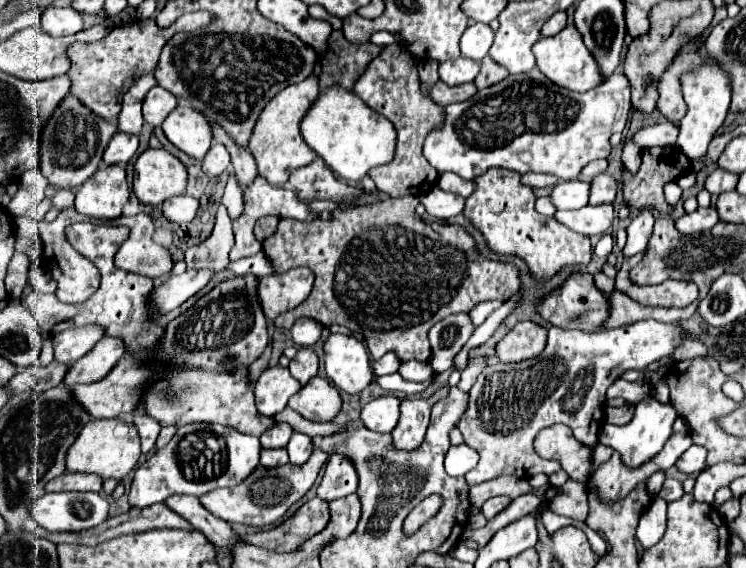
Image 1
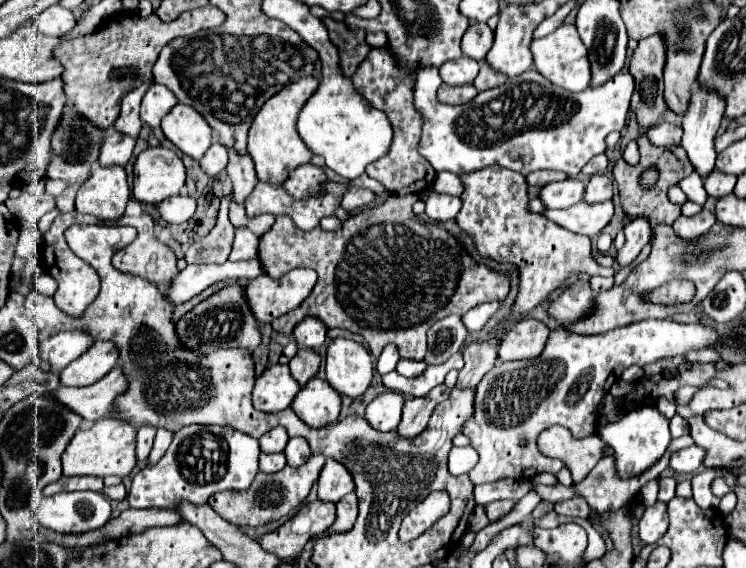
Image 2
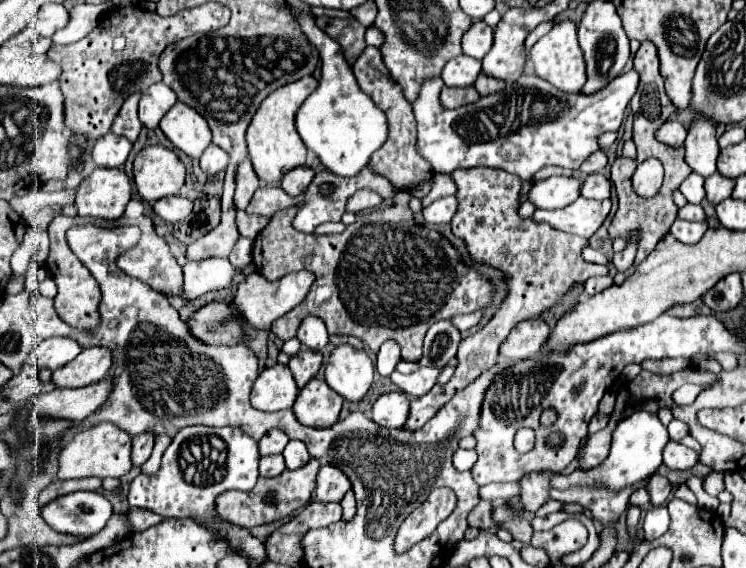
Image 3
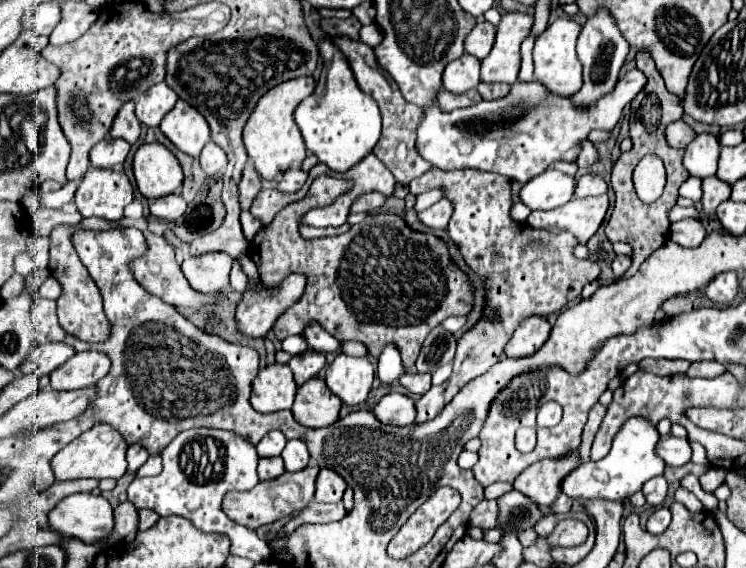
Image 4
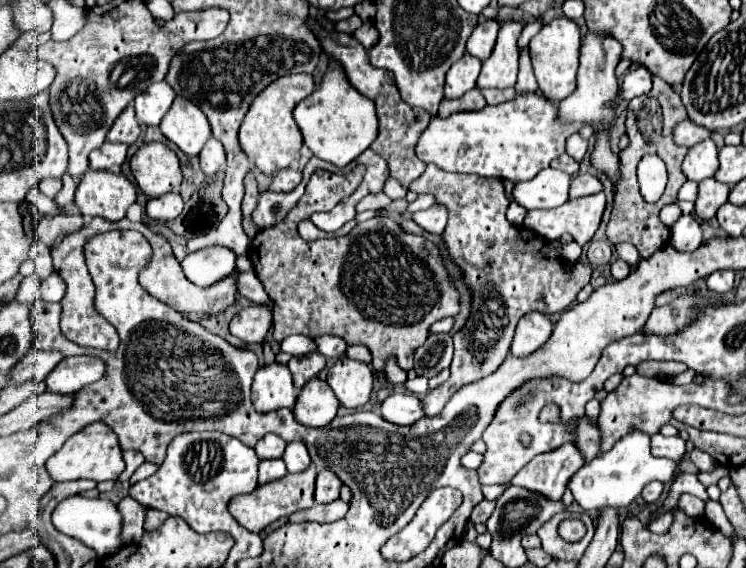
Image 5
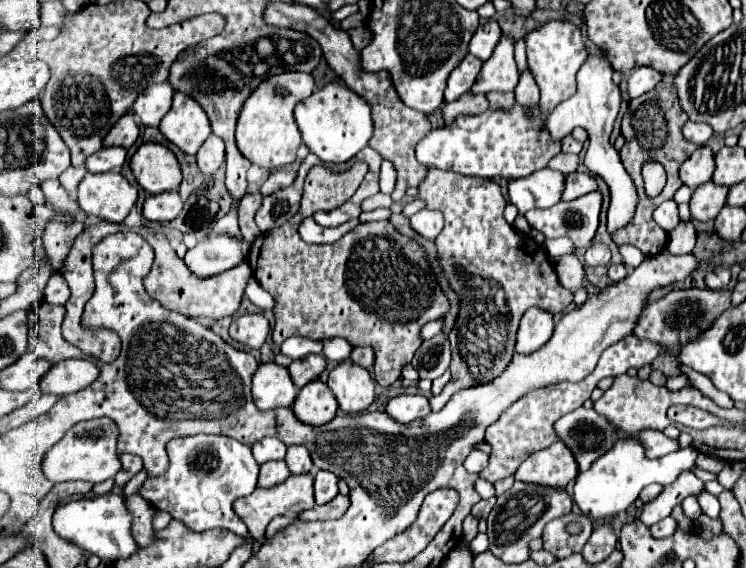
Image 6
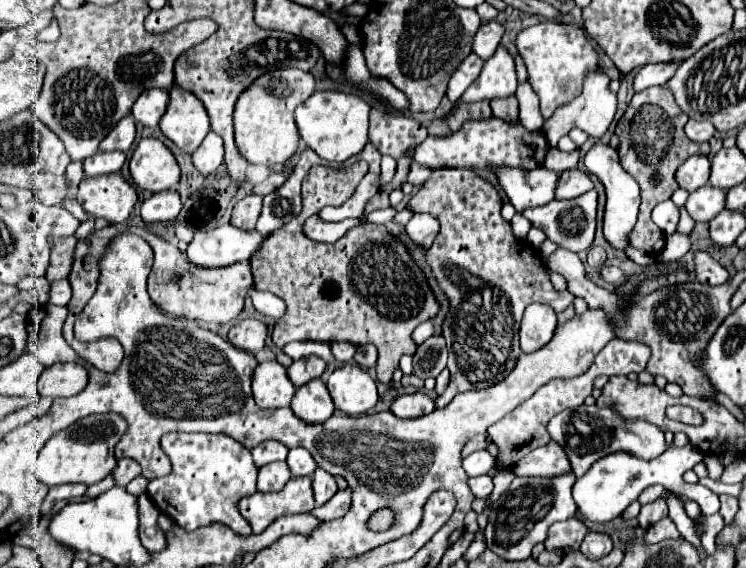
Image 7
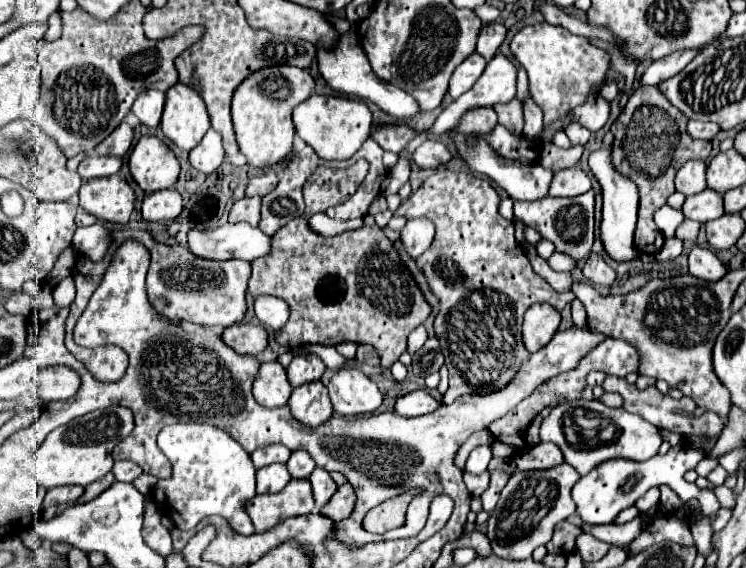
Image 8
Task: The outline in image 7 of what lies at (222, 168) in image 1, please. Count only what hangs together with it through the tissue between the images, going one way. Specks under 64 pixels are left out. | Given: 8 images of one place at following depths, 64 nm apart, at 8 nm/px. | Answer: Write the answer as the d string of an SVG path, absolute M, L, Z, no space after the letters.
M210 132L202 146L192 154L192 162L194 166L204 174L212 174L218 170L218 166L224 162L224 146L222 146L222 138L216 132Z

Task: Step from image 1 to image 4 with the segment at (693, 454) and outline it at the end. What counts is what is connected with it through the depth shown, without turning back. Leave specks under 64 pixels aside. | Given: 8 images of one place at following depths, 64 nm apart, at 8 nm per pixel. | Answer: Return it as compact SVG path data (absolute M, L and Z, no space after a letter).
M666 436L664 440L660 440L656 454L666 462L666 466L684 466L692 458L692 448L684 438Z

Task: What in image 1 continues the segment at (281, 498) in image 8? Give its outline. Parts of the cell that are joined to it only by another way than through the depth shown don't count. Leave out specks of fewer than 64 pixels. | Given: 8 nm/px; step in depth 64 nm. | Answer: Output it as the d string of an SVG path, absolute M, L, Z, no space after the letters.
M316 448L310 460L302 466L296 466L296 464L284 464L280 468L258 466L256 472L252 472L252 476L244 480L244 484L236 484L236 488L212 490L200 496L200 504L208 508L208 512L212 512L216 518L226 520L226 522L240 522L240 524L250 524L250 526L272 524L274 520L282 518L284 512L312 488L326 460L328 460L328 454Z

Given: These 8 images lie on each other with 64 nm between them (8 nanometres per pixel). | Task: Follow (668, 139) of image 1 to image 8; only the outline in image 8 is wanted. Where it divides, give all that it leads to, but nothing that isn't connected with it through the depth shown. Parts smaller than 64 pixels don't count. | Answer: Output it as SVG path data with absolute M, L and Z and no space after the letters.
M690 120L690 122L688 122L688 134L690 134L692 138L698 138L698 140L712 140L718 132L720 132L718 124L700 122L700 120Z

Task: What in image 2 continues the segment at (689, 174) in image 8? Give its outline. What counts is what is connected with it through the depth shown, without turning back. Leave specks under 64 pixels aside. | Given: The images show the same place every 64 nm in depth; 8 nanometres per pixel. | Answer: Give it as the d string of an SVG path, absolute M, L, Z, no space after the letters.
M696 84L696 88L690 94L690 102L688 102L688 112L682 118L682 142L680 146L686 150L694 170L700 176L708 176L714 170L714 162L716 162L716 152L714 152L714 136L720 128L720 122L724 118L724 108L726 108L726 100L724 96L718 96L718 92L714 88L702 88L700 84Z

